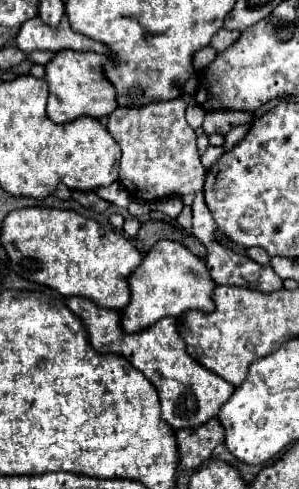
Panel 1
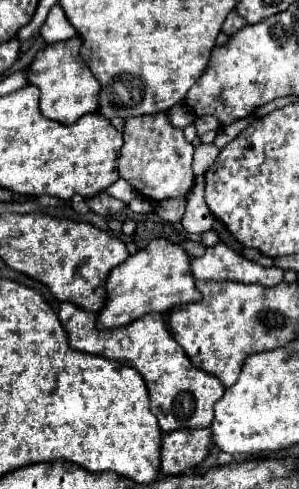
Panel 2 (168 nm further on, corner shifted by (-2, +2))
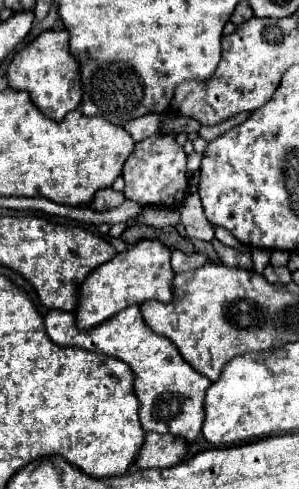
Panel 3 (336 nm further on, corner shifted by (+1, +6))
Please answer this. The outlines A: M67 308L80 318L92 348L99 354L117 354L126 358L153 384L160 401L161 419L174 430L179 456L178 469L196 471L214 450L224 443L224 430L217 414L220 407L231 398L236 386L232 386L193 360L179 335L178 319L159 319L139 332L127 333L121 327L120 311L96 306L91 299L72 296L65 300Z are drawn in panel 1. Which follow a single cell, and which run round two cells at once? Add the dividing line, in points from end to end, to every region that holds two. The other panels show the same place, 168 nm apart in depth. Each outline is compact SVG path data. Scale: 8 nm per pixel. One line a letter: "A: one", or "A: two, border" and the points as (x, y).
A: two, border (215, 417), (211, 417), (196, 427), (183, 427), (174, 431)

